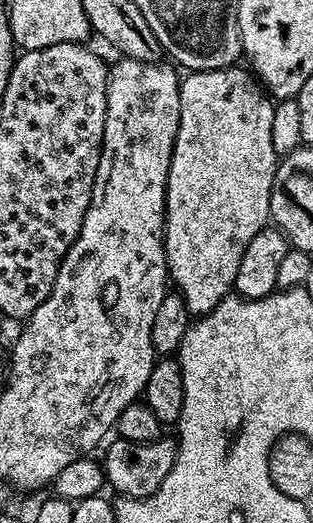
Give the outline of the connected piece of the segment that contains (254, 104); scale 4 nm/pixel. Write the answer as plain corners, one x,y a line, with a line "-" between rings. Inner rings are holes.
235,65
212,71
191,71
181,80
178,89
180,125
166,186
166,270
194,317
207,315
220,305
223,297
234,291
244,249
248,249
252,237
271,222
269,198
272,197
273,177
280,160
272,149
274,103
256,82
255,76
243,67

